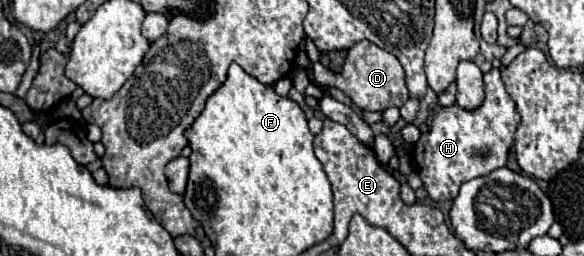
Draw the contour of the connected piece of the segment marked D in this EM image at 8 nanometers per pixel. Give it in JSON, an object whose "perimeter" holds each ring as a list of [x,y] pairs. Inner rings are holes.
{"perimeter":[[[367,40],[357,42],[347,52],[347,60],[345,60],[345,66],[343,66],[341,74],[333,74],[323,64],[313,64],[313,78],[321,86],[339,88],[361,110],[379,112],[379,110],[385,110],[389,106],[401,108],[409,100],[409,92],[407,92],[407,86],[405,86],[405,72],[403,72],[401,62],[393,54],[381,50],[379,46],[375,46],[373,42],[367,42]]]}

